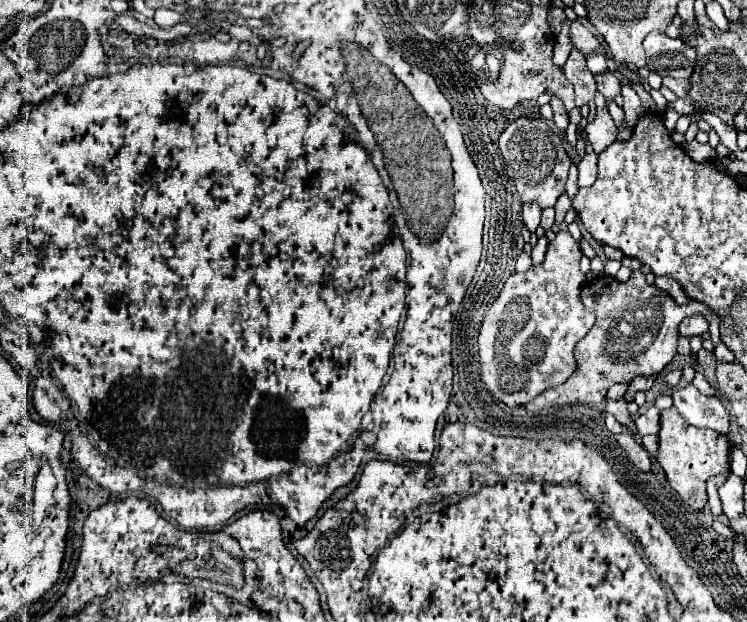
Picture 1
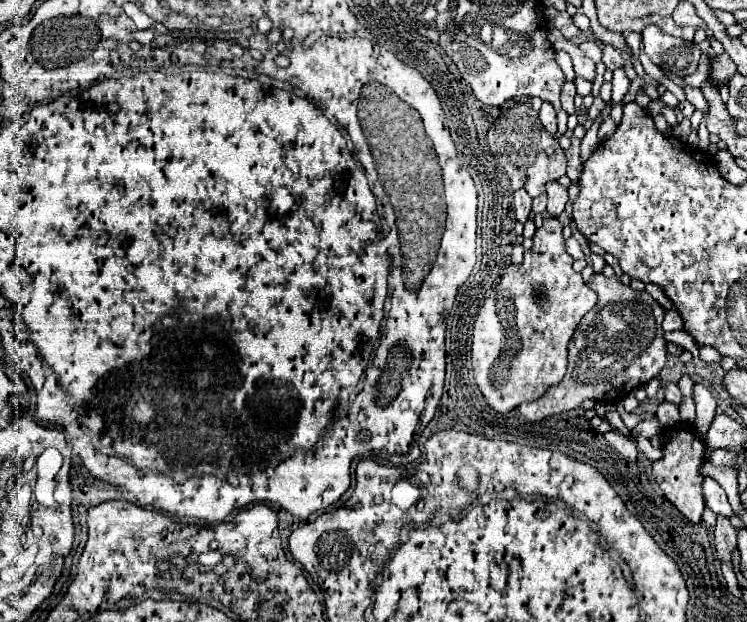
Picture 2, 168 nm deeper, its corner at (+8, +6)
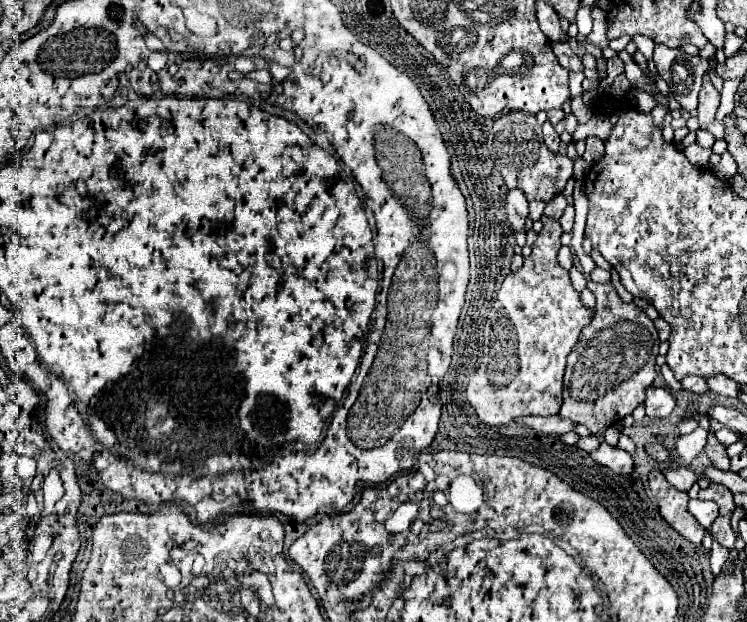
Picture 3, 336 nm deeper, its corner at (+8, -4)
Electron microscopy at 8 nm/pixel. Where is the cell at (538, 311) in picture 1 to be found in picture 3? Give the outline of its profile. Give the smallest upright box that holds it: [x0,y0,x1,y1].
[466,216,592,426]

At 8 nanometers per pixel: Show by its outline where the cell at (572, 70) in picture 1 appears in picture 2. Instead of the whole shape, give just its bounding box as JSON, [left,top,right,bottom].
[562,80,576,114]

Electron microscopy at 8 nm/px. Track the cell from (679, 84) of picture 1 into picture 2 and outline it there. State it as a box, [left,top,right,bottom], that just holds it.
[682,52,712,88]

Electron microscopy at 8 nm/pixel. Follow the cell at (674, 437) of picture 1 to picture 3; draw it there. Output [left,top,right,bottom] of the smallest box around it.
[648,472,704,544]

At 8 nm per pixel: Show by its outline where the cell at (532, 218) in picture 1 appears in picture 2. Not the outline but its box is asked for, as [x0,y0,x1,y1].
[514,190,532,224]

